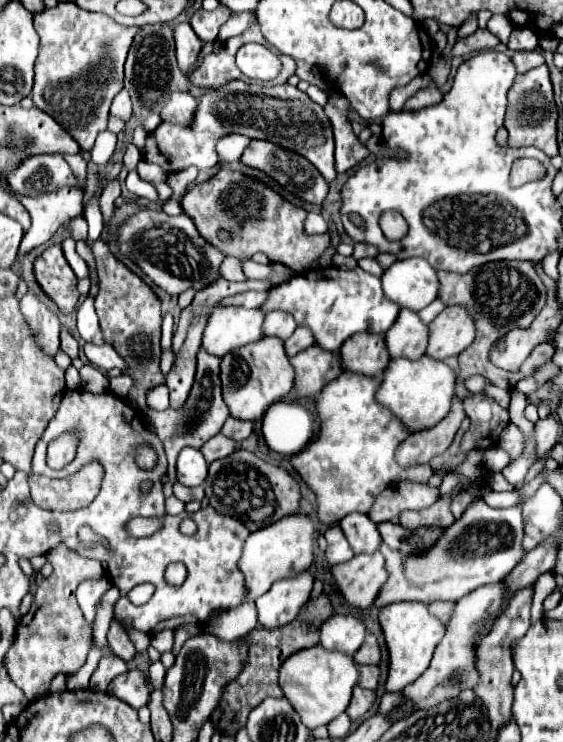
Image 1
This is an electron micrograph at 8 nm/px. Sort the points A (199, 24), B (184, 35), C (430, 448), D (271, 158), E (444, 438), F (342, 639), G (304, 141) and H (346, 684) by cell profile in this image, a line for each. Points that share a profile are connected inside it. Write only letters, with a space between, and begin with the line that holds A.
A
B
C E
D
F
G
H

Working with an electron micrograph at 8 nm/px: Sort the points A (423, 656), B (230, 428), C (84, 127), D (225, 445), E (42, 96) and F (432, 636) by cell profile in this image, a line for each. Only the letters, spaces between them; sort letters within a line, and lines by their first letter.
A F
B
C E
D

